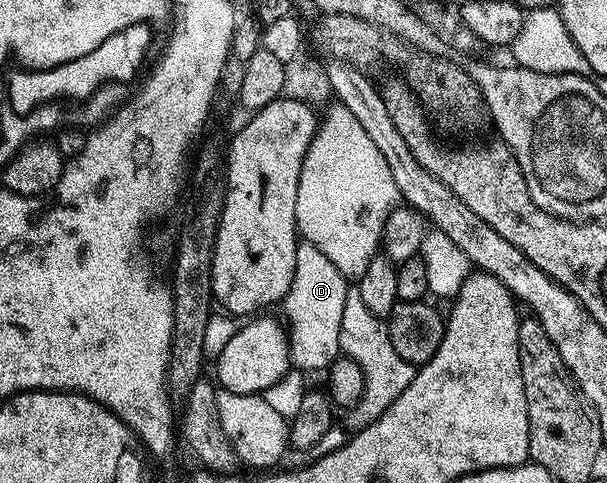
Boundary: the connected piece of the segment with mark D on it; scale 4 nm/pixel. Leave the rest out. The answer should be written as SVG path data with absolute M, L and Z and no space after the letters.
M304 240L297 244L294 281L282 300L282 308L292 323L288 329L289 353L291 364L297 370L324 371L339 358L343 310L350 298L348 287L349 280L316 245Z

